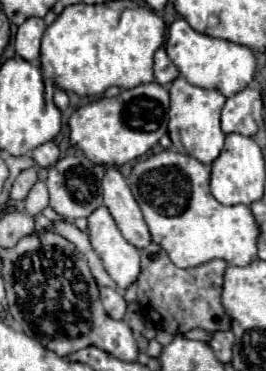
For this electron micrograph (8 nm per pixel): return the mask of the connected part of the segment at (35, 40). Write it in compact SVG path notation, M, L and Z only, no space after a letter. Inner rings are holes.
M30 17L26 23L22 23L16 33L16 53L26 61L38 61L44 31L46 23L38 17Z

